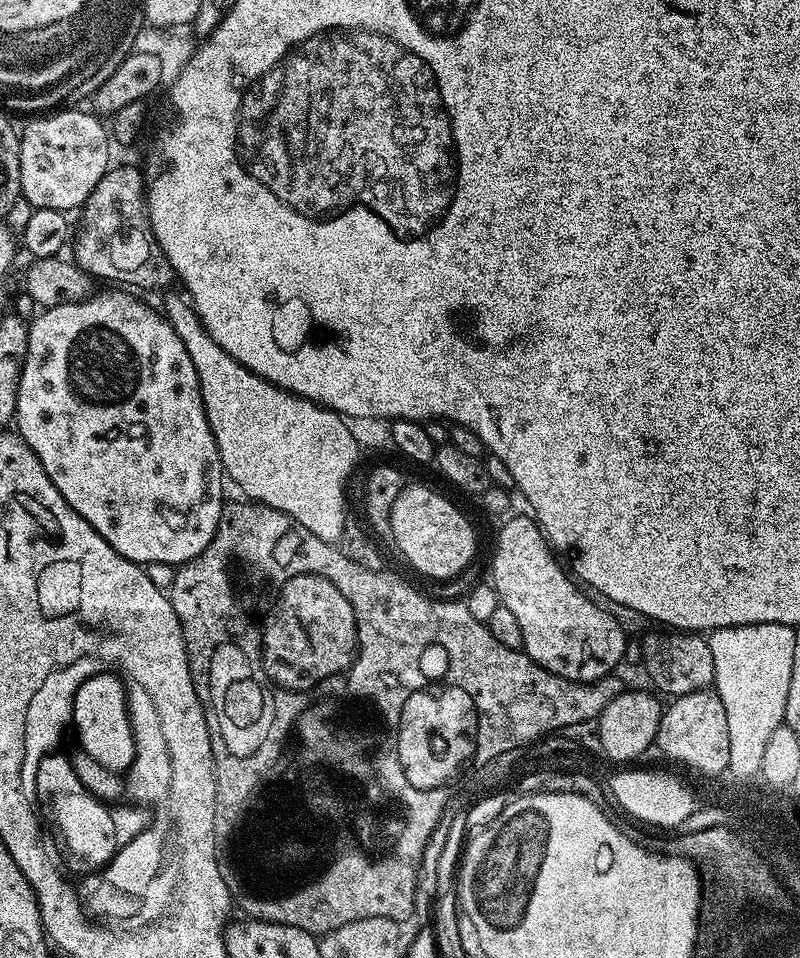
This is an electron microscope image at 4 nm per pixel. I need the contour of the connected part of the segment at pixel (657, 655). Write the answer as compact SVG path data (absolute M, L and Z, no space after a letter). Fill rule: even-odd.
M656 630L652 632L640 644L640 656L644 659L644 668L648 671L648 676L652 679L651 687L657 693L665 692L668 698L685 696L691 692L702 692L713 687L714 659L710 654L710 646L703 635L683 630Z

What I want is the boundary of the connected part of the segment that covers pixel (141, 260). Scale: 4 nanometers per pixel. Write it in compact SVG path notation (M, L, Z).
M134 165L109 167L84 203L82 215L80 233L74 236L74 263L83 272L97 281L117 280L120 283L117 285L131 286L133 289L168 290L173 287L176 271L170 266L158 242L152 238L152 223L148 221L146 203L146 176Z

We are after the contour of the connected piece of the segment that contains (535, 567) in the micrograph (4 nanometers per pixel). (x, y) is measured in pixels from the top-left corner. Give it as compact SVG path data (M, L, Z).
M512 514L503 521L504 524L500 528L500 533L496 536L496 549L492 552L492 577L490 583L495 588L500 603L506 606L506 610L512 611L514 618L518 618L518 627L522 629L522 642L524 643L523 651L527 652L528 657L533 660L535 664L540 664L547 672L552 672L556 676L564 676L568 680L575 680L577 682L591 682L594 680L601 680L603 676L609 675L620 664L620 659L624 656L624 636L626 630L621 626L613 616L611 616L606 609L599 603L595 604L590 597L587 596L587 591L579 592L576 589L577 581L559 564L557 553L554 551L551 544L548 543L548 538L544 534L544 529L536 523L531 515L516 516Z

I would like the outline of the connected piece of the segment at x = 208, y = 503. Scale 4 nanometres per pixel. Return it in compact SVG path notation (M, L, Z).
M116 290L120 292L100 292L88 297L82 302L74 302L73 304L63 304L62 306L54 306L53 308L45 308L39 314L41 316L31 317L28 326L28 349L26 350L26 362L22 370L22 378L18 386L18 402L16 403L16 414L14 417L15 431L20 433L20 437L30 446L30 450L34 450L34 454L38 454L38 462L42 462L42 470L46 470L46 474L50 478L50 482L54 482L54 486L62 494L62 498L66 498L66 502L75 510L79 516L86 518L86 522L90 522L92 529L102 537L104 541L118 554L122 554L127 560L132 560L141 566L149 564L170 564L179 566L188 560L193 560L198 554L202 554L202 550L206 550L206 546L210 546L210 542L216 533L216 527L220 521L220 515L224 513L226 507L226 499L224 500L224 484L226 485L226 473L224 464L220 461L220 451L216 445L214 434L210 430L210 422L206 418L206 410L202 402L202 394L198 386L198 374L194 370L194 362L190 362L190 354L186 354L186 346L182 346L182 338L178 338L178 334L174 330L174 326L168 320L167 316L156 312L152 308L147 308L136 295L128 290Z

